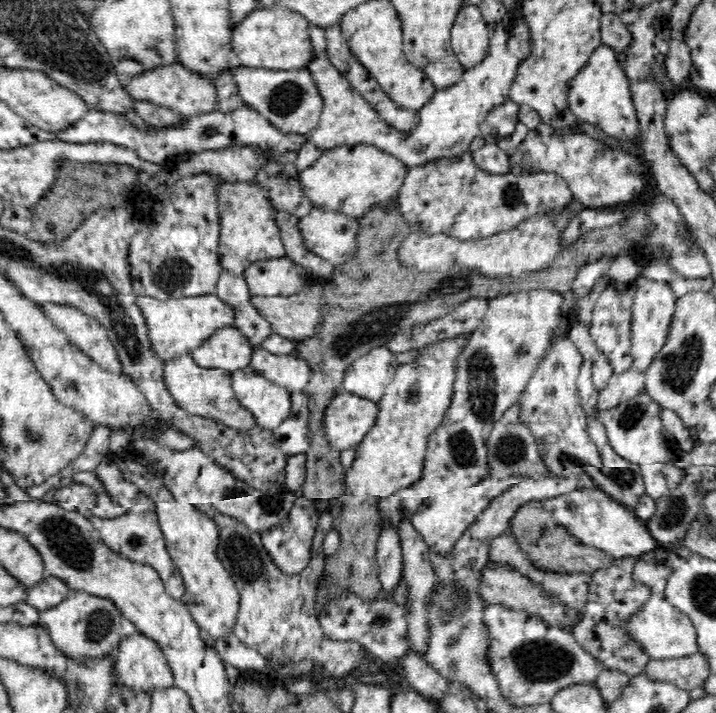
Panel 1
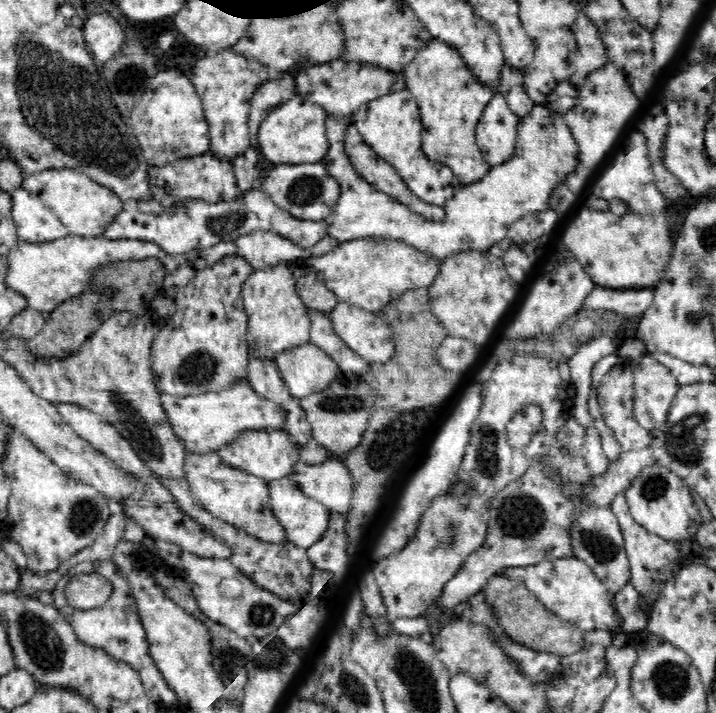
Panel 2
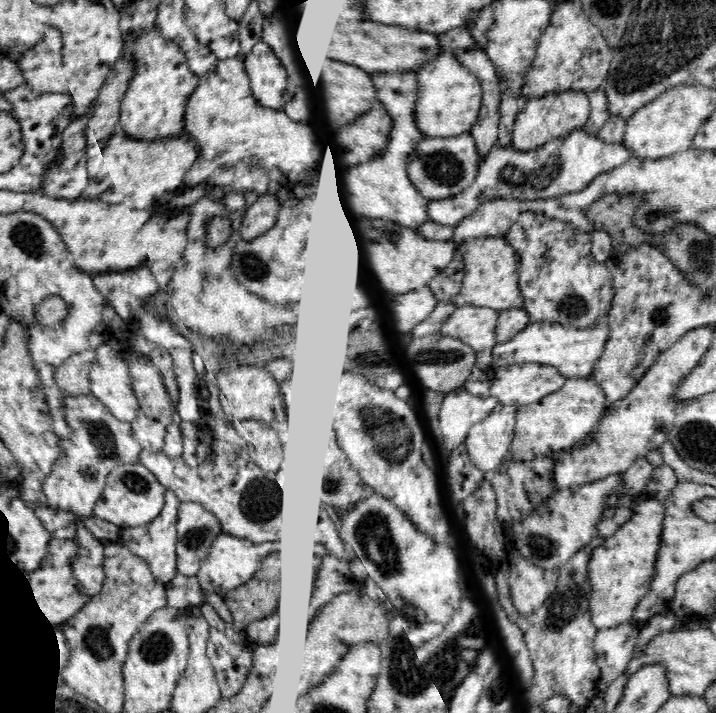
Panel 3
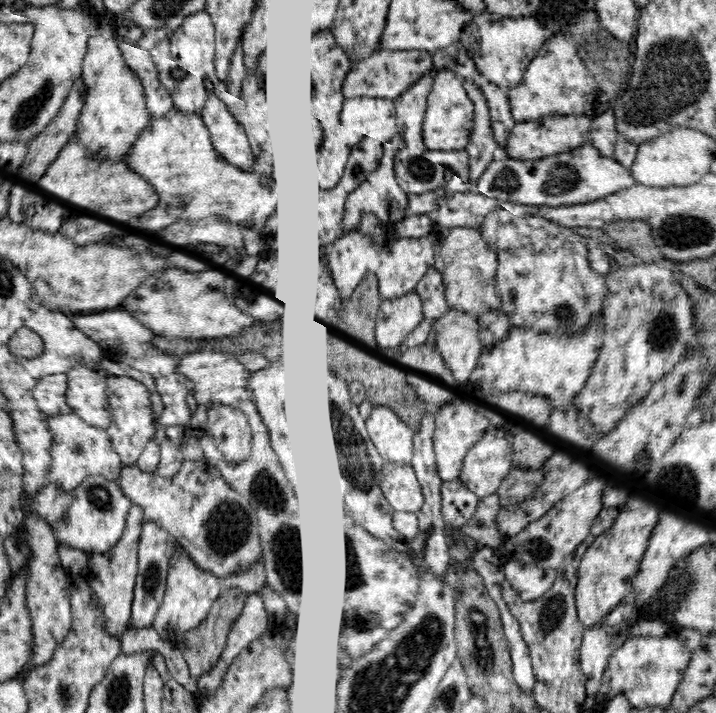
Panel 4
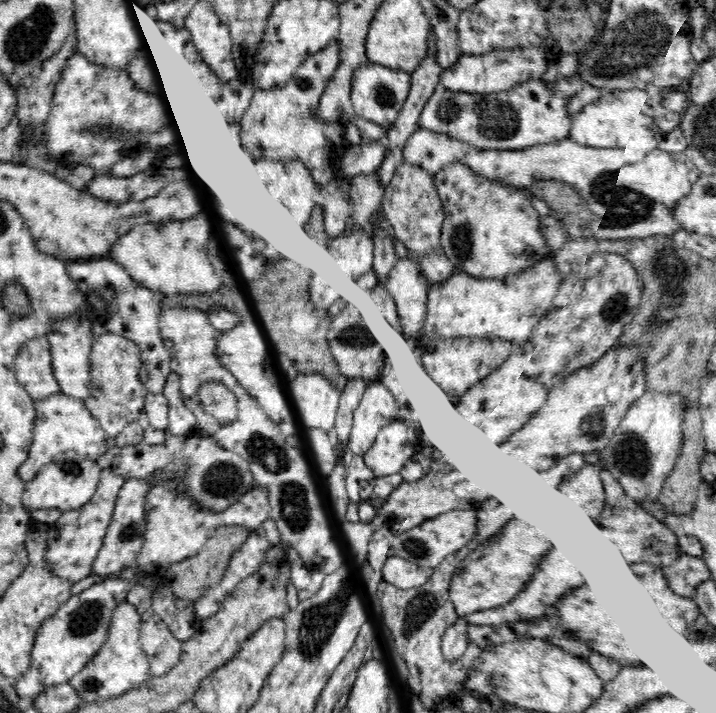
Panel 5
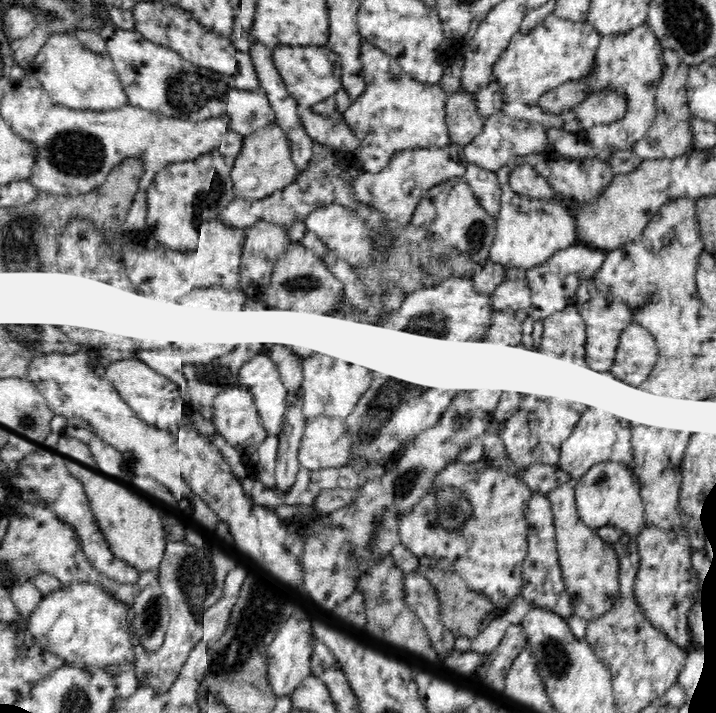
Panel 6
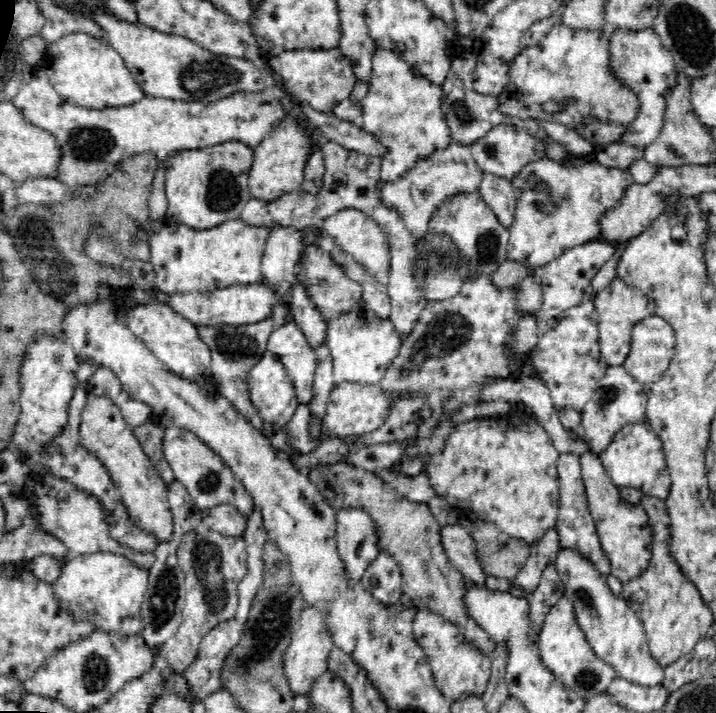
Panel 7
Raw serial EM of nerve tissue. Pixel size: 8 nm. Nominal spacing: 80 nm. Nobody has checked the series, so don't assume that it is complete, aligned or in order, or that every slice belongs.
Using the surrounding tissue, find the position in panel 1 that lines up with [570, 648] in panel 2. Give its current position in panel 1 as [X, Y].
[604, 565]

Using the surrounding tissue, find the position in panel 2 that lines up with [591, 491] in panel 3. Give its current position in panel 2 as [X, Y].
[203, 563]

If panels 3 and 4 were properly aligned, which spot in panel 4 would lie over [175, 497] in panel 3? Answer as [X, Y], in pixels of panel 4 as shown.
[140, 517]

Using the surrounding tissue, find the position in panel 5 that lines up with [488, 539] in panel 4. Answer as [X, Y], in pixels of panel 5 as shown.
[381, 516]

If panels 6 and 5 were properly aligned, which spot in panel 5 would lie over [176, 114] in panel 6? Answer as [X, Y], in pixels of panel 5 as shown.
[505, 140]

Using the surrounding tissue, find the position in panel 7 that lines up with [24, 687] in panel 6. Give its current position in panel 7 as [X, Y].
[45, 658]

